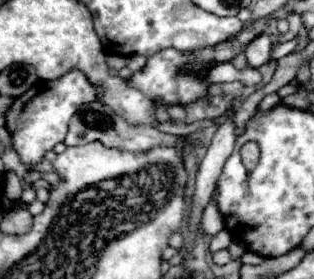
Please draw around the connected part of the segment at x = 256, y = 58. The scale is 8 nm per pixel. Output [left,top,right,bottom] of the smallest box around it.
[245,32,271,66]

